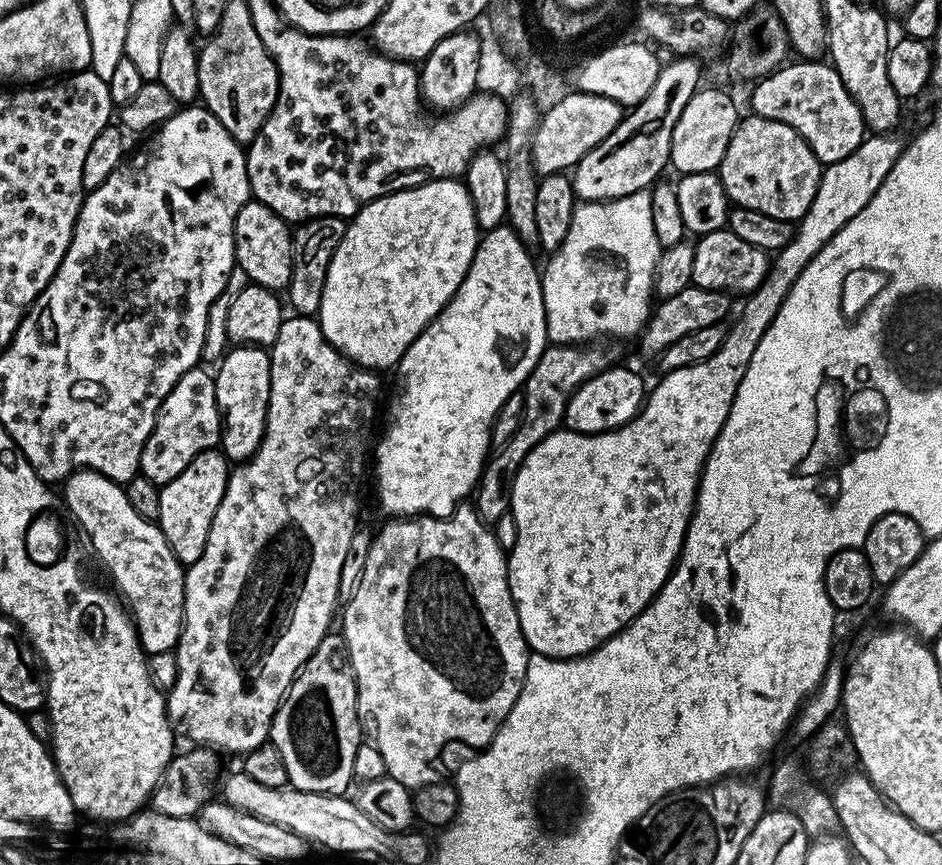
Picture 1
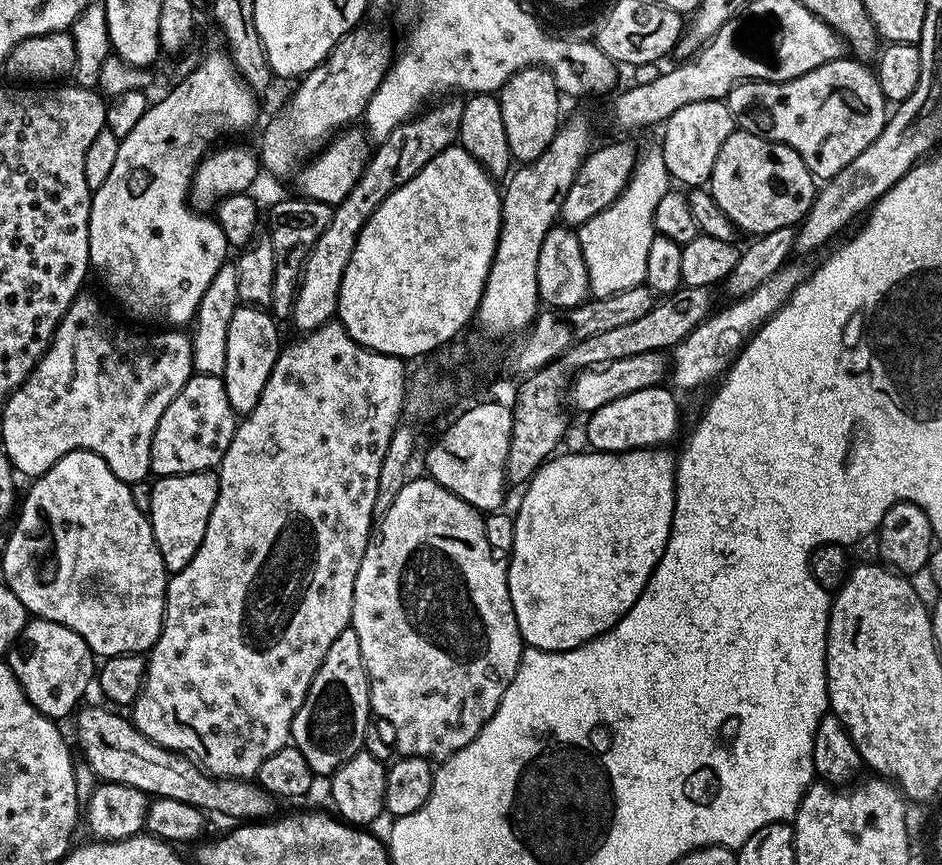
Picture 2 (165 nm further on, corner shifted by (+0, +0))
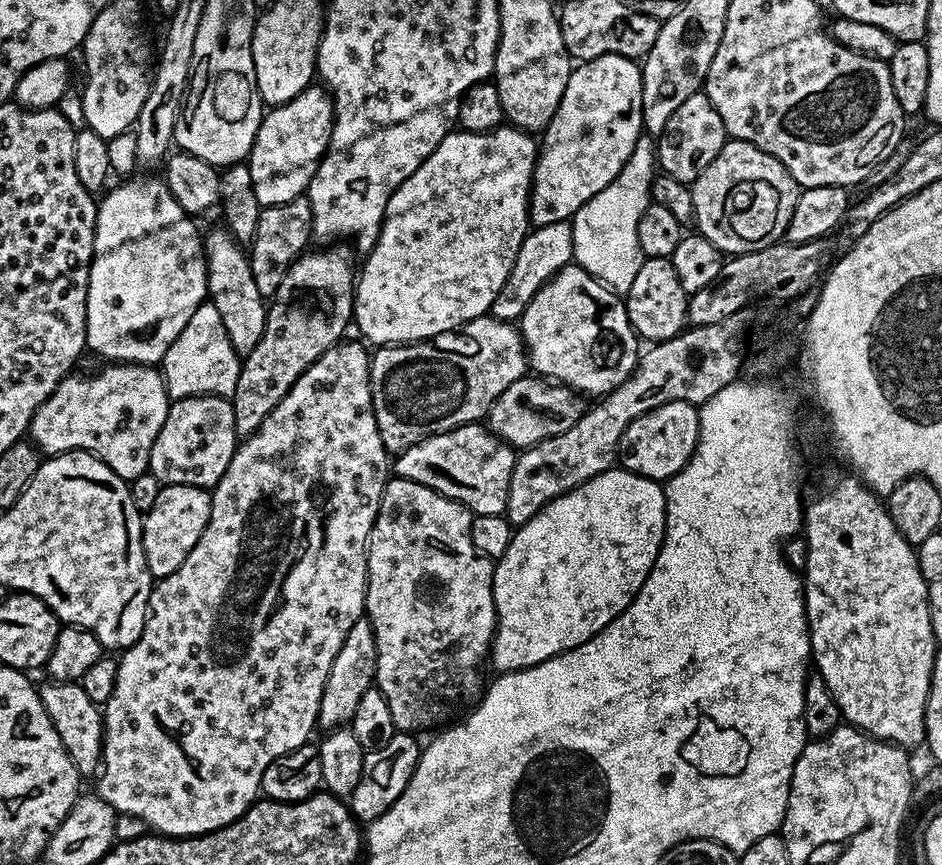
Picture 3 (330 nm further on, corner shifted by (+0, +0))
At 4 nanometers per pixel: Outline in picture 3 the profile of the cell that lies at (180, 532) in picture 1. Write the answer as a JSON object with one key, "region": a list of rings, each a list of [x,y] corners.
{"region":[[[163,485],[154,501],[154,506],[143,513],[144,529],[142,530],[142,546],[146,554],[146,566],[153,578],[169,576],[186,562],[186,554],[198,546],[198,538],[202,538],[202,530],[210,522],[212,509],[212,493],[209,489],[198,486]]]}

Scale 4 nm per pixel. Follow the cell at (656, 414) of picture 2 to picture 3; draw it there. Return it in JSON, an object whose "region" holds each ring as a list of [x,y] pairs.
{"region":[[[675,400],[658,406],[630,422],[620,439],[619,467],[657,482],[667,482],[686,466],[700,441],[700,414],[695,404]]]}

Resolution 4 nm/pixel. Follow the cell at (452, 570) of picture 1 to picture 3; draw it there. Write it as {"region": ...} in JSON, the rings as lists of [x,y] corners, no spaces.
{"region":[[[399,478],[389,479],[380,499],[380,509],[368,539],[368,589],[364,599],[364,611],[366,618],[372,624],[374,642],[376,643],[376,679],[374,684],[386,698],[386,706],[390,706],[390,718],[394,718],[394,726],[401,732],[421,734],[420,732],[426,731],[427,728],[437,727],[436,729],[439,729],[441,726],[455,721],[457,717],[467,713],[477,703],[486,684],[486,680],[480,677],[480,667],[486,664],[489,659],[492,639],[496,636],[496,607],[492,589],[494,561],[490,557],[482,555],[478,550],[474,550],[474,542],[470,542],[472,517],[473,513],[456,500],[446,498],[440,492],[430,490],[418,482]]]}

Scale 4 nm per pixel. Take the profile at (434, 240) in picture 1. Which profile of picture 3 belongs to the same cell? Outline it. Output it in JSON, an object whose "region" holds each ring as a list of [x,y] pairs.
{"region":[[[511,126],[493,128],[491,132],[453,130],[446,138],[442,138],[442,142],[438,142],[430,158],[426,158],[426,162],[422,162],[422,166],[418,166],[418,170],[414,170],[414,174],[410,174],[410,178],[406,178],[406,182],[402,182],[398,190],[394,190],[384,211],[384,221],[380,227],[376,245],[363,257],[364,265],[362,263],[359,265],[354,285],[356,289],[354,324],[355,327],[360,327],[361,334],[359,335],[369,345],[391,346],[411,344],[417,340],[432,340],[438,334],[446,334],[463,328],[474,318],[485,315],[491,309],[494,298],[498,298],[498,290],[502,290],[506,278],[512,273],[514,258],[518,258],[518,250],[530,231],[528,196],[532,193],[532,175],[536,169],[538,155],[537,141],[532,140],[535,139],[529,133]]]}

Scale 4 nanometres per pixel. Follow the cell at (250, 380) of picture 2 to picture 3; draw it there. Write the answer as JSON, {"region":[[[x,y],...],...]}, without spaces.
{"region":[[[220,228],[203,237],[204,251],[208,258],[207,299],[214,306],[218,306],[218,314],[222,314],[222,326],[226,326],[230,346],[234,346],[236,355],[243,358],[250,354],[250,350],[254,350],[254,346],[258,346],[262,330],[266,330],[266,297],[258,294],[258,285],[250,270],[248,252],[237,244],[231,232]]]}

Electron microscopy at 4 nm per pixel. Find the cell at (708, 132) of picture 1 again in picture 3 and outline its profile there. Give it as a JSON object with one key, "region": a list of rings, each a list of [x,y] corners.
{"region":[[[703,91],[694,93],[674,114],[670,122],[666,122],[666,130],[658,137],[656,146],[656,159],[658,168],[665,176],[673,176],[685,182],[691,182],[714,162],[718,150],[722,150],[726,133],[722,126],[722,118],[718,118],[718,110],[710,102],[710,98],[704,95]]]}

